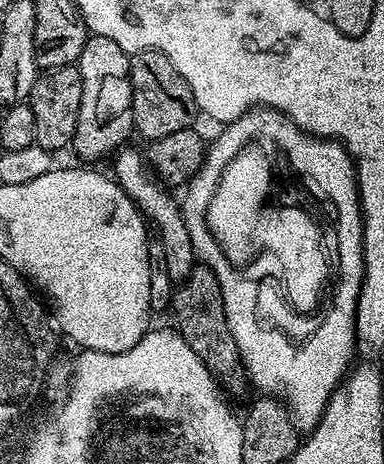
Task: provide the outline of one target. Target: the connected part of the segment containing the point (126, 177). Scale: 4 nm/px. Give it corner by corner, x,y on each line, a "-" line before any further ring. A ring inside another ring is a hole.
124,147
114,154
115,173
113,179
129,195
131,202
139,208
139,212
153,226
154,236
161,239
161,248
165,250
165,268
169,271
172,283
180,283
190,275
197,264
193,251
193,239
189,239
189,230
185,228
185,219
180,202
170,188
163,184
159,177
148,166
146,156
142,152

